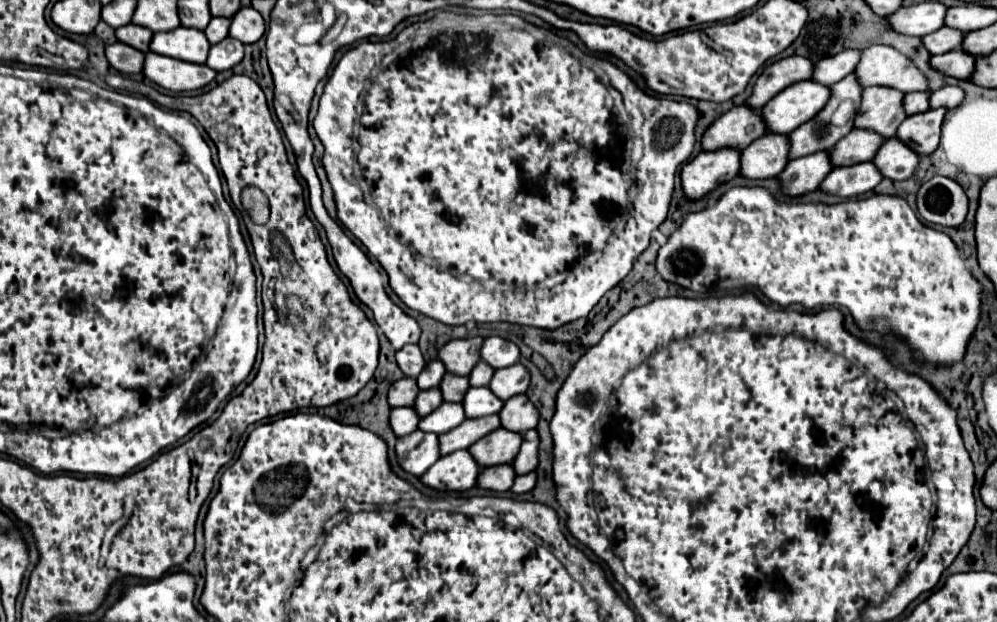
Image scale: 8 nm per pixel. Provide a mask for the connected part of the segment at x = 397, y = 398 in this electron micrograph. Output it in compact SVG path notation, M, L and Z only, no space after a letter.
M403 378L403 380L397 380L395 384L391 384L389 394L387 394L387 402L391 404L391 408L413 406L417 394L419 394L417 382L413 378Z

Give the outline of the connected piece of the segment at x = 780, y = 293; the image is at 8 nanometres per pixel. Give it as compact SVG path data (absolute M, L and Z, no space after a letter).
M735 186L725 192L715 206L685 218L667 244L659 248L655 268L665 282L695 292L707 292L719 282L725 282L719 284L723 290L757 286L779 306L797 302L805 308L819 304L843 306L863 330L895 332L907 340L917 360L931 364L953 364L963 358L981 310L981 288L965 268L951 238L921 224L909 204L899 196L875 194L835 206L779 204L765 188Z

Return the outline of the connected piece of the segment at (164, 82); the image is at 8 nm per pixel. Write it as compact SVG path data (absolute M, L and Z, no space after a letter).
M155 52L145 54L143 74L157 86L171 92L191 92L207 86L215 78L215 72L205 64L181 62Z

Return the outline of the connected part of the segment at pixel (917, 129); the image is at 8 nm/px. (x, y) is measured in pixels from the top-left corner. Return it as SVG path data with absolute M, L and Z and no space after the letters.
M945 108L927 110L923 114L909 116L899 126L897 138L919 156L929 156L935 152L939 144L939 128L941 128L943 116L945 116Z

